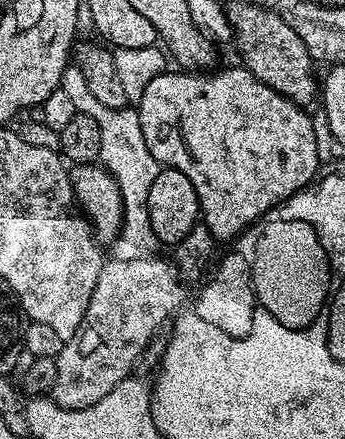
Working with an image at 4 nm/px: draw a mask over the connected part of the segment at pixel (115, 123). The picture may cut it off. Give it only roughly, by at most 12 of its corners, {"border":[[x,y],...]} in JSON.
{"border":[[80,83],[78,111],[101,126],[98,163],[121,190],[114,259],[156,255],[149,186],[161,165],[134,107],[101,106]]}

